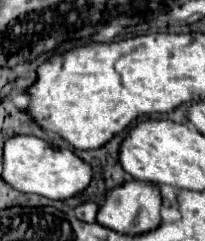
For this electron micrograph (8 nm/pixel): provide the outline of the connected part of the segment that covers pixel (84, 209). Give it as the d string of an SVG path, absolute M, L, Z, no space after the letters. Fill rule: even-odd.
M82 202L74 208L76 212L76 218L80 218L82 222L94 222L96 220L96 214L98 214L98 204L96 202Z

